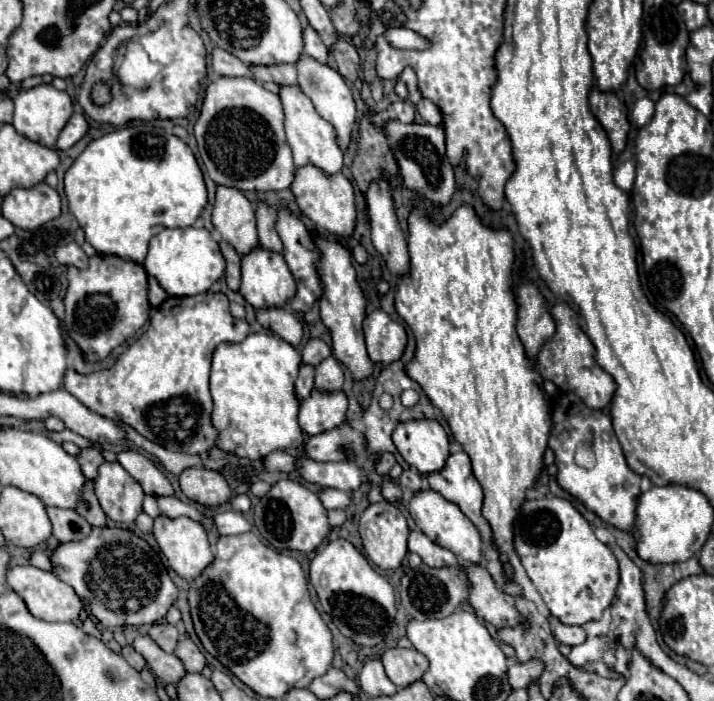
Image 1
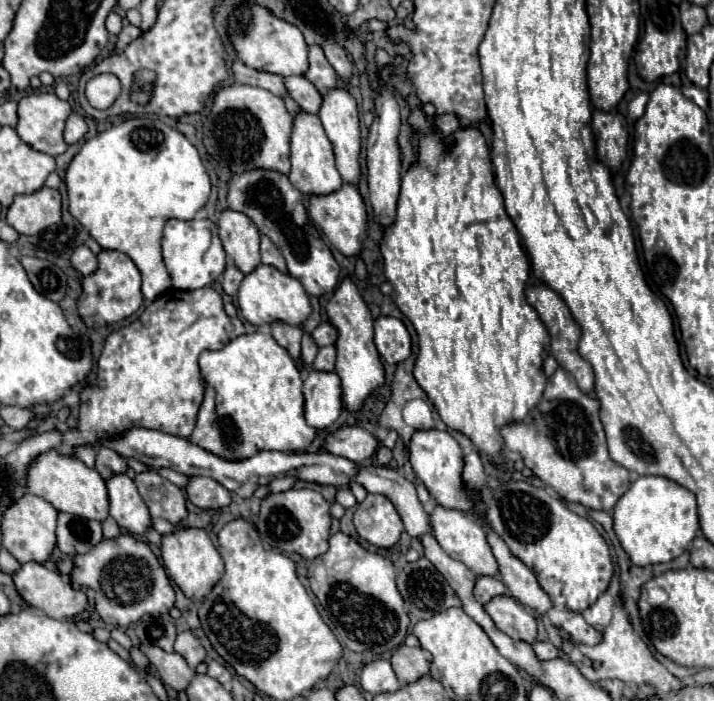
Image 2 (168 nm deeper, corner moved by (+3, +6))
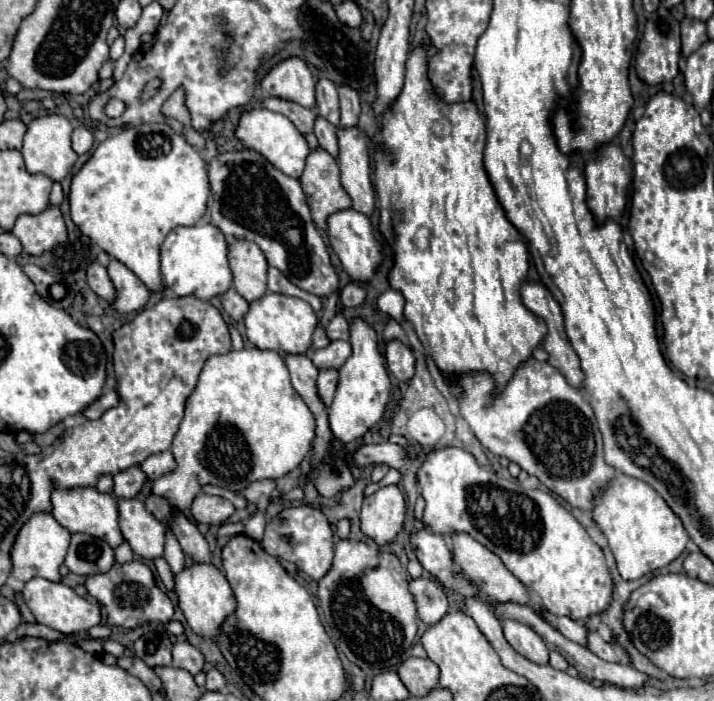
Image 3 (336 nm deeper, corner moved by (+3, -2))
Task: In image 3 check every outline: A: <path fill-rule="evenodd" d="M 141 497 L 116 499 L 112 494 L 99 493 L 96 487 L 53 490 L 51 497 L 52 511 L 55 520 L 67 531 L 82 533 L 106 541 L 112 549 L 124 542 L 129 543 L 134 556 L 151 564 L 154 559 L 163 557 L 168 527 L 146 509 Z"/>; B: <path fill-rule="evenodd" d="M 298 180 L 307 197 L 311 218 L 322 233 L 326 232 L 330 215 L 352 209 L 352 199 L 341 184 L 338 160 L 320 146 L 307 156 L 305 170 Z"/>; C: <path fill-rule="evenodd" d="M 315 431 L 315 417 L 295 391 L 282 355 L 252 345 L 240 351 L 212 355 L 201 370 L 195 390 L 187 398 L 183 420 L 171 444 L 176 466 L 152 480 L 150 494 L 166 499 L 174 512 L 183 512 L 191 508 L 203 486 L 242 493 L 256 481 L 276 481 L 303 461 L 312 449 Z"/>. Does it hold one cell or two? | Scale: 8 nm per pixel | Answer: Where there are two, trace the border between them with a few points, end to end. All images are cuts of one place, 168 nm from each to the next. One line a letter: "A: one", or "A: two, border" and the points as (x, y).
A: two, border (118, 500), (118, 524), (125, 541)
B: one
C: one

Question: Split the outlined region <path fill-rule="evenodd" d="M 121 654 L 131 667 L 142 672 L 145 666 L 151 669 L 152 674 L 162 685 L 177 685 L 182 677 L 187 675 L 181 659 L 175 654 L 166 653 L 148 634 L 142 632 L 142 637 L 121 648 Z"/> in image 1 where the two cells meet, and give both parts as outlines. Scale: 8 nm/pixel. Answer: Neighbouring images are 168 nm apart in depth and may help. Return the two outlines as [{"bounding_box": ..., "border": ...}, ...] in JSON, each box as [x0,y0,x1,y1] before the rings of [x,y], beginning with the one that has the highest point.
[{"bounding_box":[131,632,187,685],"border":[[[142,632],[142,637],[131,639],[132,646],[146,660],[148,668],[162,685],[177,685],[182,677],[187,675],[181,659],[175,654],[166,653],[148,634]]]},{"bounding_box":[121,642,147,672],"border":[[[129,642],[125,647],[123,646],[121,651],[122,657],[124,657],[124,659],[128,661],[128,664],[130,664],[131,667],[134,667],[136,671],[142,672],[145,669],[145,666],[147,666],[146,660],[140,653],[137,653],[134,650],[132,643]]]}]

